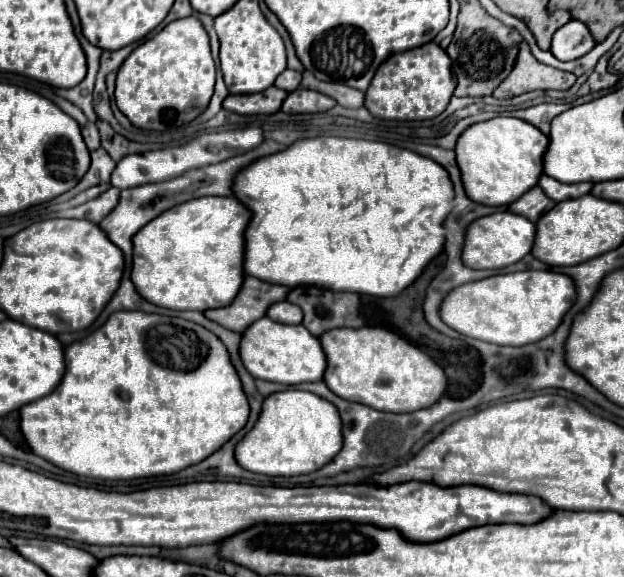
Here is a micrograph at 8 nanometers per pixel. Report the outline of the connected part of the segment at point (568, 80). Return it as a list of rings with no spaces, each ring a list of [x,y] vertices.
[[[523,41],[515,69],[497,87],[497,91],[493,91],[493,97],[507,99],[507,97],[515,97],[515,95],[535,91],[535,89],[541,89],[541,91],[569,89],[575,83],[575,79],[577,77],[573,73],[565,73],[565,71],[559,71],[555,67],[541,65],[537,59],[533,59],[529,45]]]

